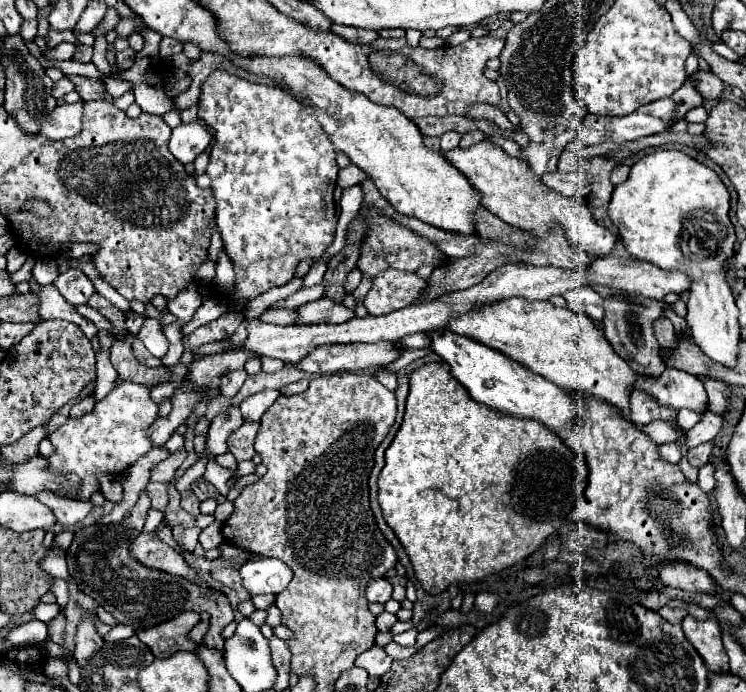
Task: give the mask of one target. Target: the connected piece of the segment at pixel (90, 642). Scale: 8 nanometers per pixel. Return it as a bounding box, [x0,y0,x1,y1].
[74,613,102,667]

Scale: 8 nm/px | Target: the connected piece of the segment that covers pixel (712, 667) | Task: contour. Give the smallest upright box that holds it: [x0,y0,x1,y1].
[682,609,728,673]

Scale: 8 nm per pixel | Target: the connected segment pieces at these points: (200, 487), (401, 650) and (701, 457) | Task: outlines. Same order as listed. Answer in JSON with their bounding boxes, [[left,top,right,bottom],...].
[[192,477,218,501],[384,641,418,659],[688,441,714,467]]

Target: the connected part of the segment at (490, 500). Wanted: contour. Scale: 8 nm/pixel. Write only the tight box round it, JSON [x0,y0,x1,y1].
[378,363,588,595]

